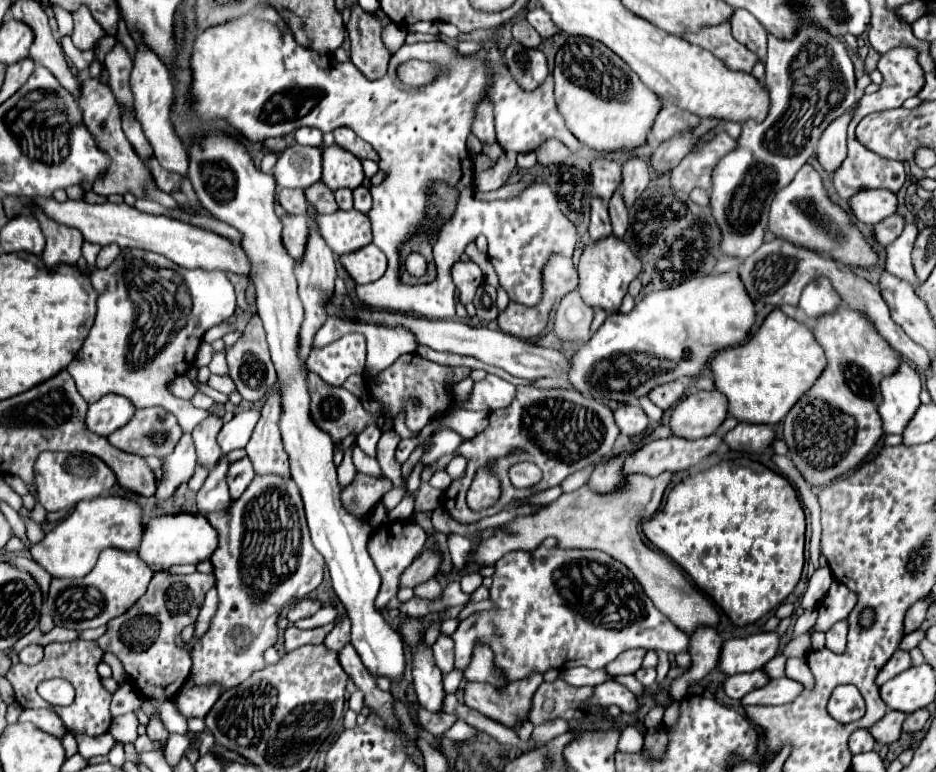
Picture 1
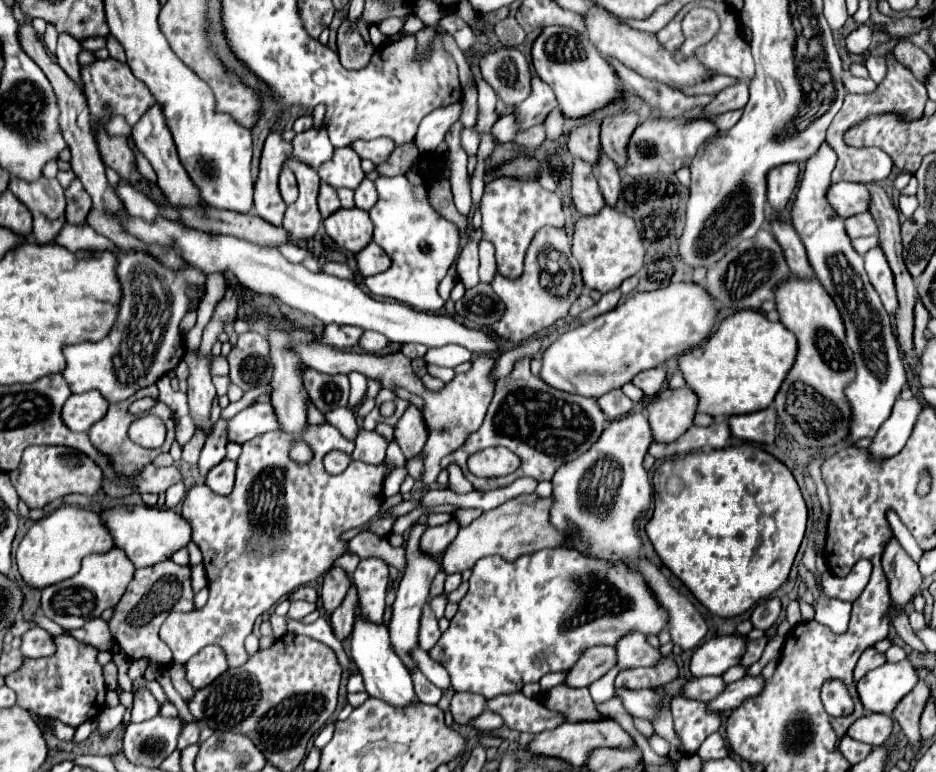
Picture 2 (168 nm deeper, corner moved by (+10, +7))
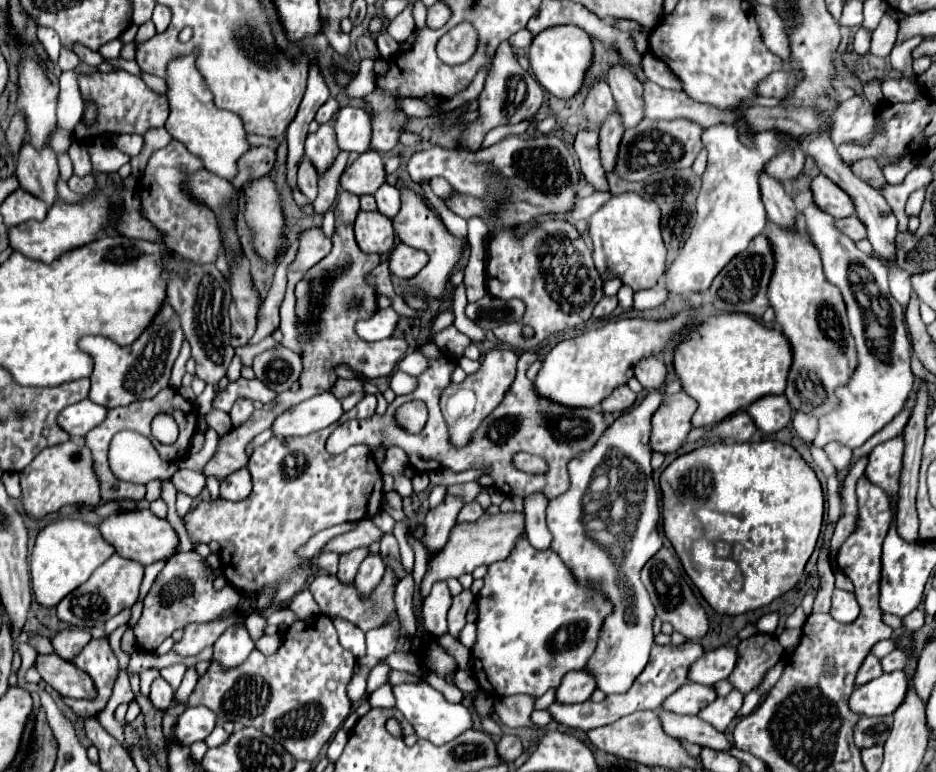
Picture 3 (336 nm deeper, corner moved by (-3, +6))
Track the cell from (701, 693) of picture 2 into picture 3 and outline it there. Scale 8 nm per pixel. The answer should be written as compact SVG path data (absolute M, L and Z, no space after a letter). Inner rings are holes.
M686 683L676 693L672 693L672 697L664 699L662 709L676 715L696 715L704 705L712 703L714 699L716 699L714 687Z

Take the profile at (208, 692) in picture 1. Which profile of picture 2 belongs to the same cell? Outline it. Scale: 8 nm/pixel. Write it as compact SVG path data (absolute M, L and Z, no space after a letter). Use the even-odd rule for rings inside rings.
M207 646L187 662L185 670L187 670L187 682L195 690L199 690L211 684L217 676L221 676L227 670L227 660L219 646Z

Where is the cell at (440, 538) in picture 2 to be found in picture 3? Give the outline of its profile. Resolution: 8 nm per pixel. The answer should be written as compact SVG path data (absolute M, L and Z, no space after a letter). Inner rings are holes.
M470 501L458 513L458 521L476 521L482 513L484 513L484 509L480 507L480 503L478 501Z

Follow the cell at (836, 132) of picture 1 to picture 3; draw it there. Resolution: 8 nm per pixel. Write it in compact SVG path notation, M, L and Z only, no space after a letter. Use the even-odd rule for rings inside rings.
M814 203L806 207L802 215L806 231L820 249L826 279L836 285L844 297L850 331L858 351L858 367L848 383L836 389L838 405L832 409L832 413L820 417L820 431L814 443L824 447L830 441L838 441L850 449L856 449L862 447L874 433L884 429L902 411L908 393L914 387L916 377L910 369L912 345L904 323L904 309L890 297L886 267L878 259L862 253L854 241L844 237L834 227L834 217L820 211Z

